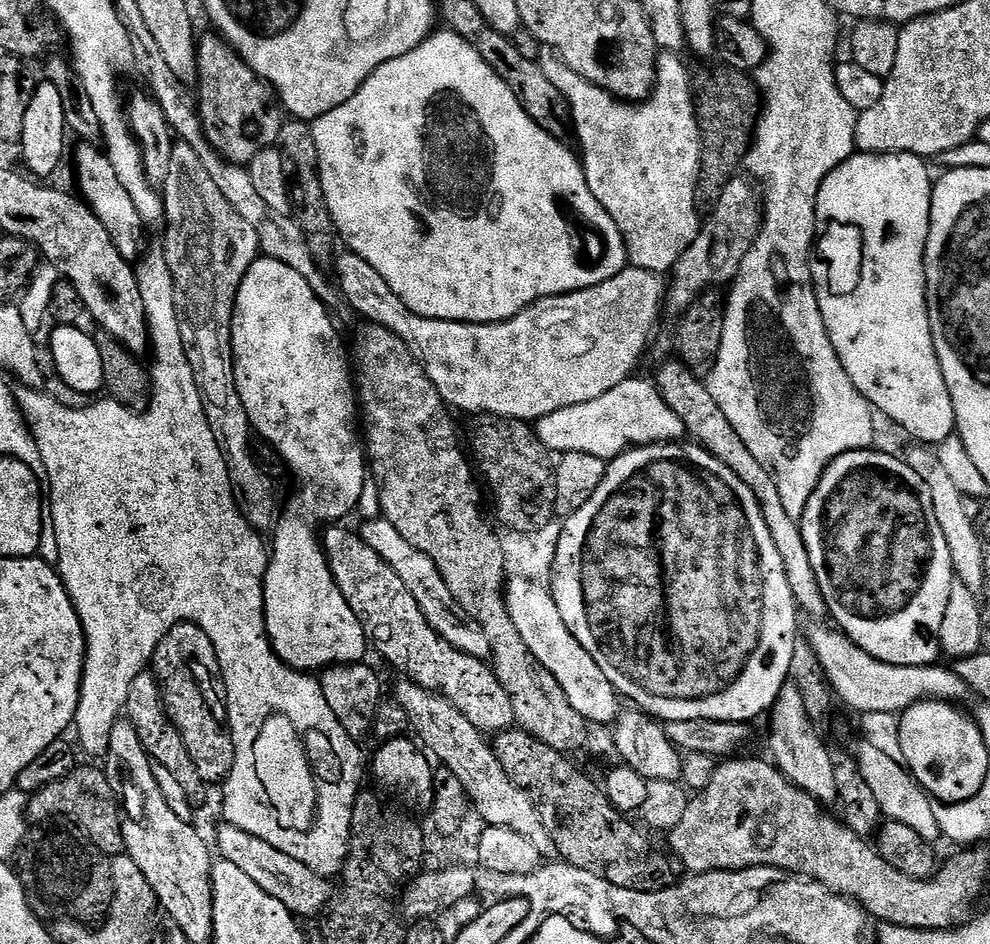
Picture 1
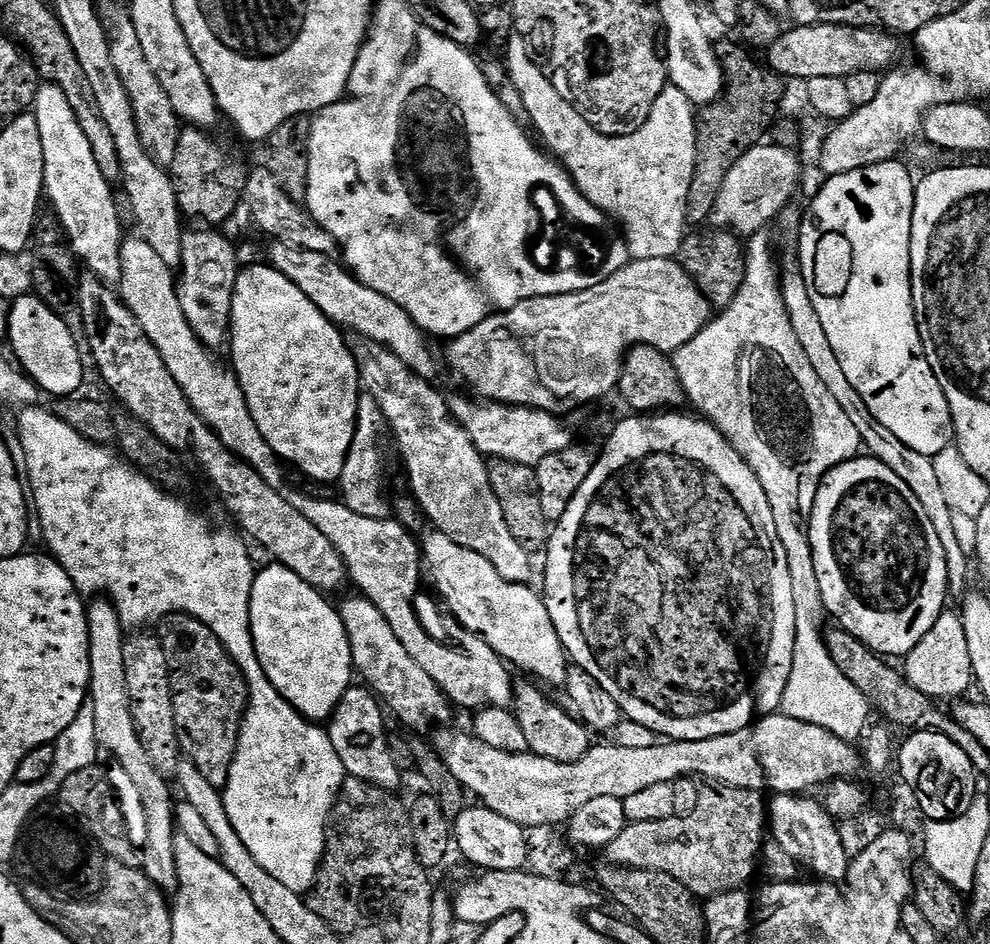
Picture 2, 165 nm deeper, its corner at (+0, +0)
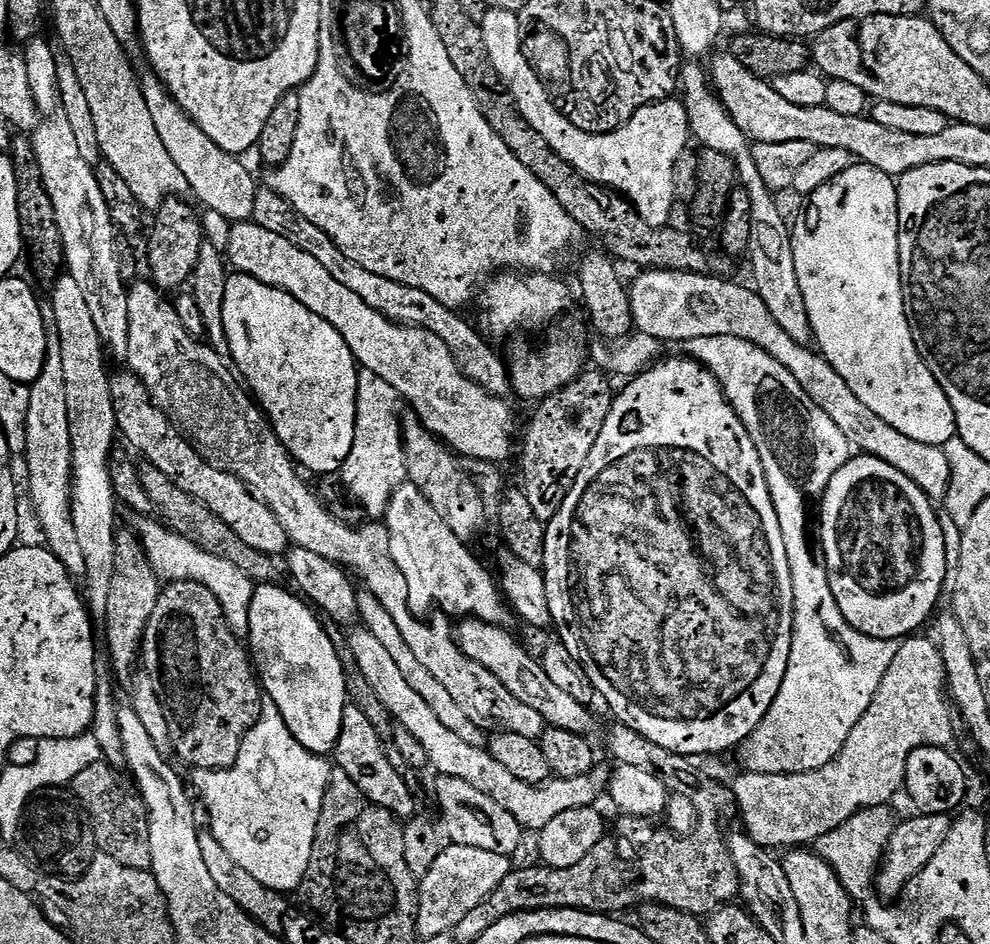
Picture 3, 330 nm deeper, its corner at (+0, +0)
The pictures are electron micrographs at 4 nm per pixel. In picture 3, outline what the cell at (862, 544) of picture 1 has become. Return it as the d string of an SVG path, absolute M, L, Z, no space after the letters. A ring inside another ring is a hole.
M853 455L840 467L838 474L834 474L834 478L830 478L824 491L824 499L818 504L818 544L822 549L822 563L824 569L828 571L828 581L830 590L834 594L834 602L838 602L838 610L842 610L842 618L846 618L846 622L851 628L875 640L900 640L911 637L923 629L920 627L923 626L928 615L930 615L929 618L933 615L932 610L940 600L940 592L945 591L946 546L943 542L942 528L939 526L937 513L933 501L928 499L928 495L917 484L910 482L910 478L906 478L906 474L894 470L894 466L873 456Z

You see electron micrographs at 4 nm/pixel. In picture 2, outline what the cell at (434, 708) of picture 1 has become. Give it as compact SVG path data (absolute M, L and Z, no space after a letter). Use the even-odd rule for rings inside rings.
M353 594L338 604L338 611L342 618L342 626L346 626L346 638L350 638L353 669L358 673L359 679L361 676L364 679L361 681L383 701L387 711L391 715L393 712L408 728L420 728L423 726L424 720L448 722L452 712L454 713L453 705L441 692L439 686L434 682L434 678L430 678L430 674L426 674L426 670L422 670L422 666L418 666L418 662L414 662L414 658L410 658L410 654L406 654L406 646L402 646L402 642L398 642L394 630L390 630L390 622L386 622L386 618L382 618L382 610L378 610L378 606L374 606L374 602L370 602L364 596Z

